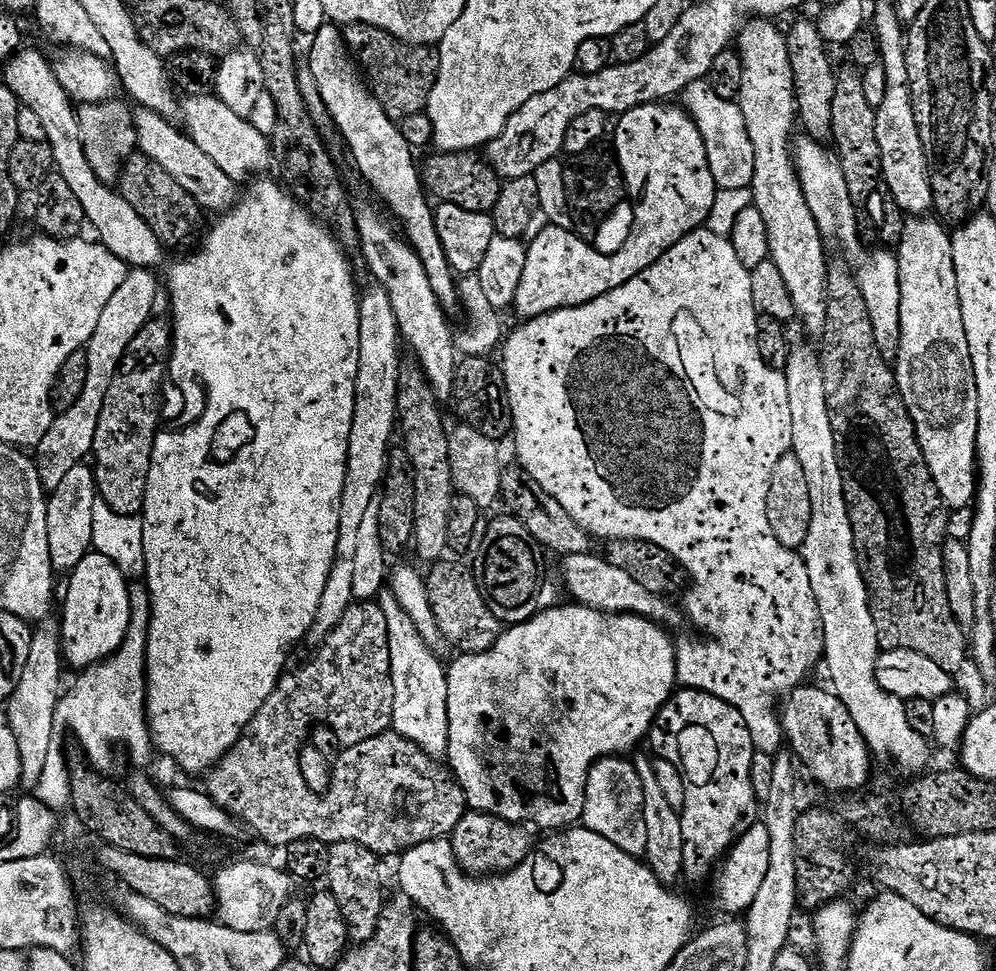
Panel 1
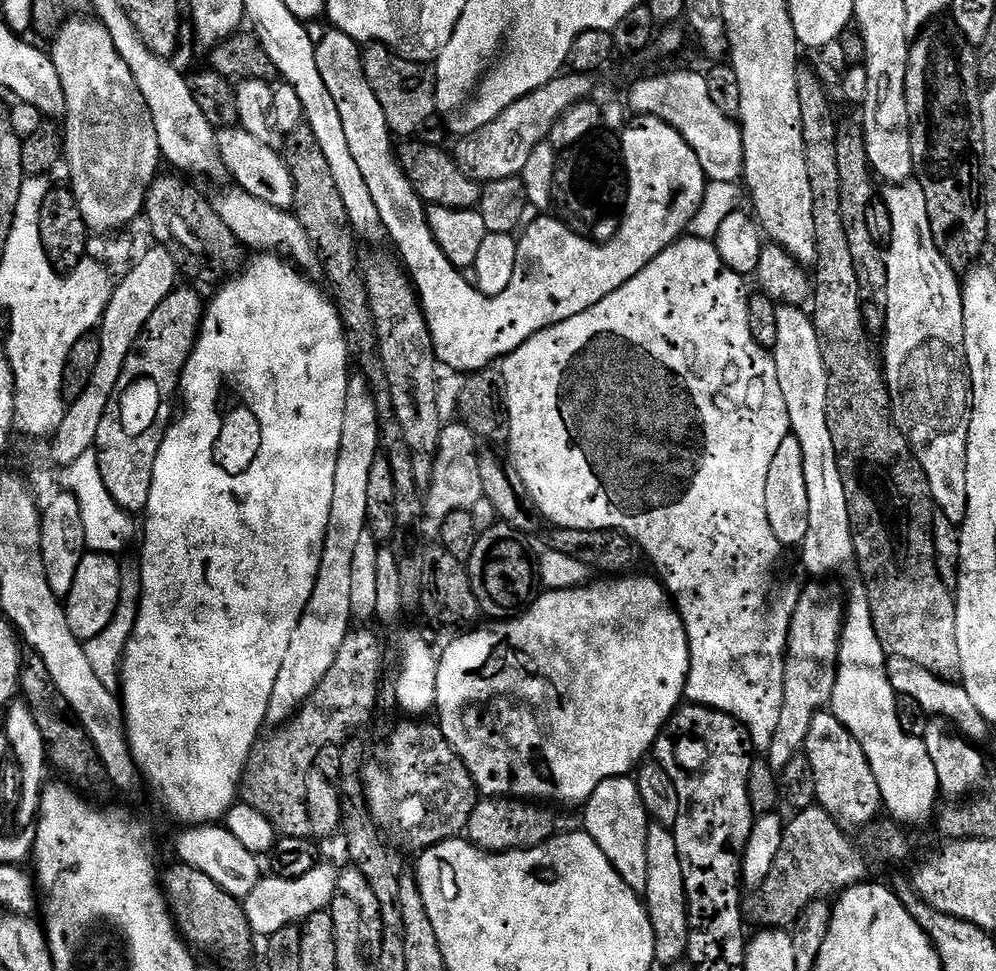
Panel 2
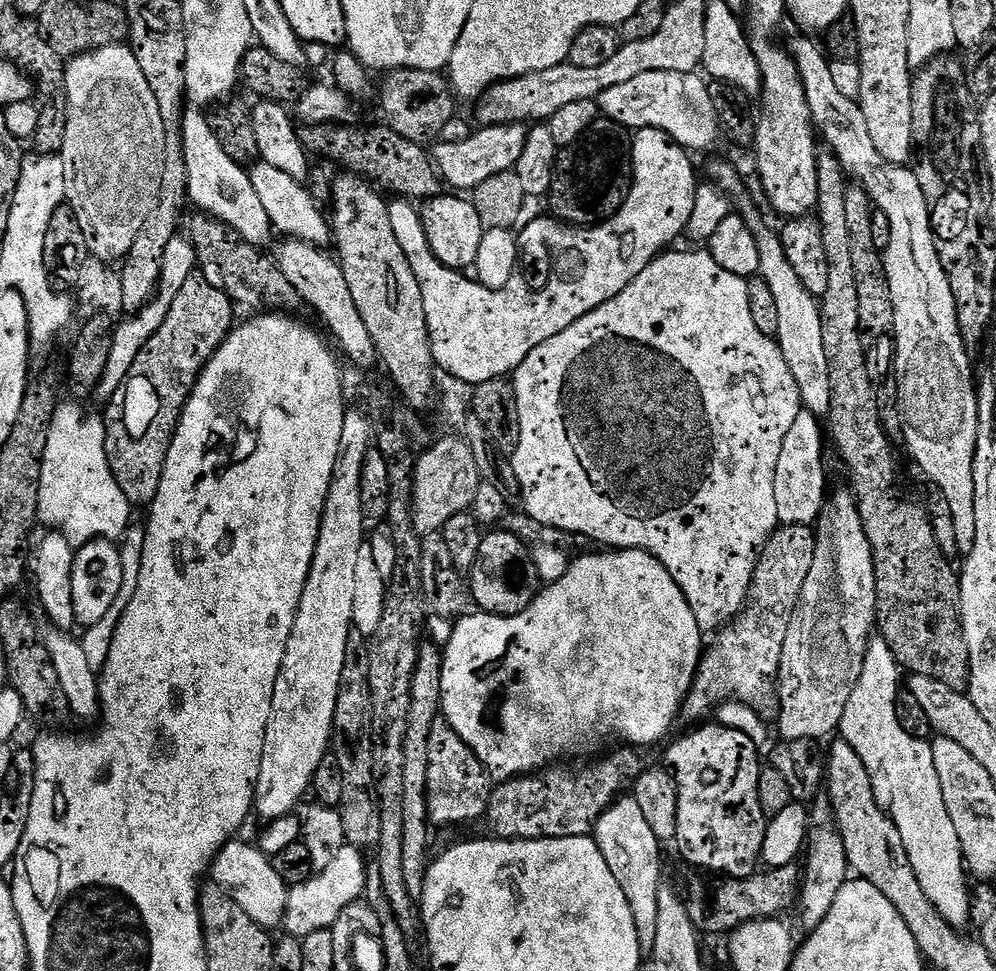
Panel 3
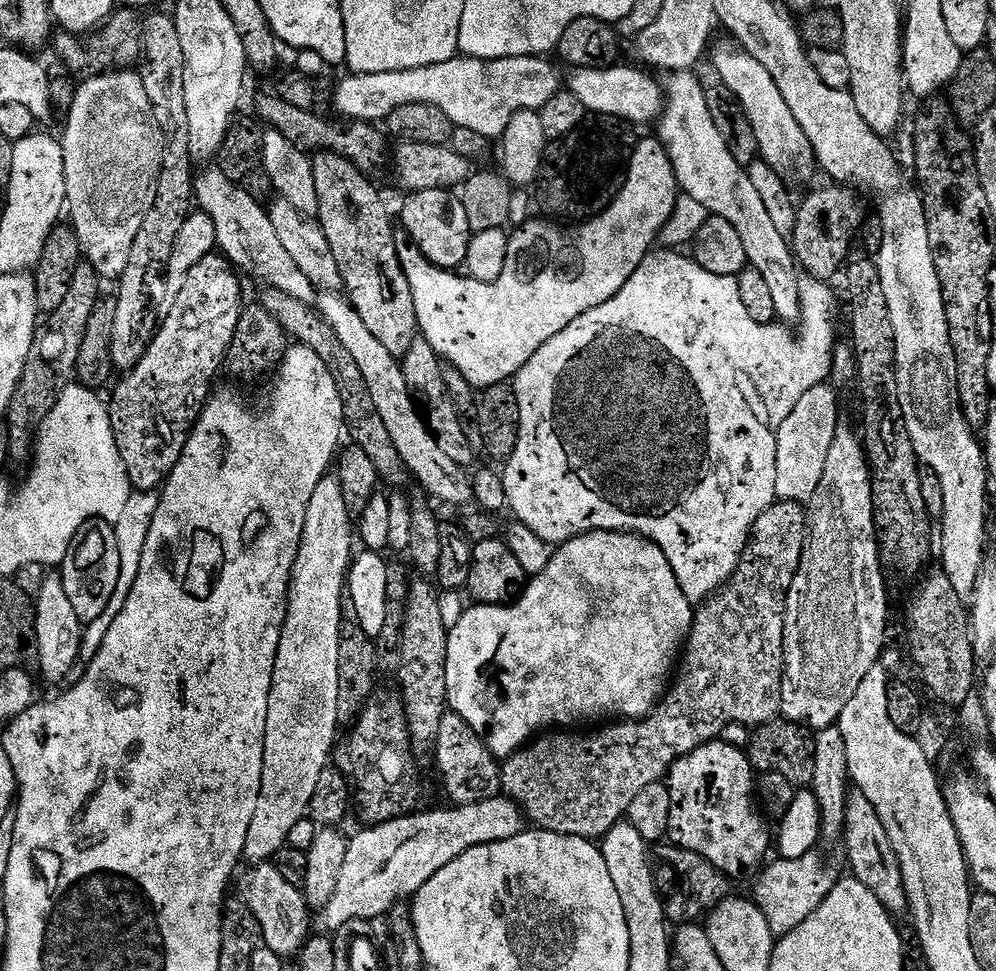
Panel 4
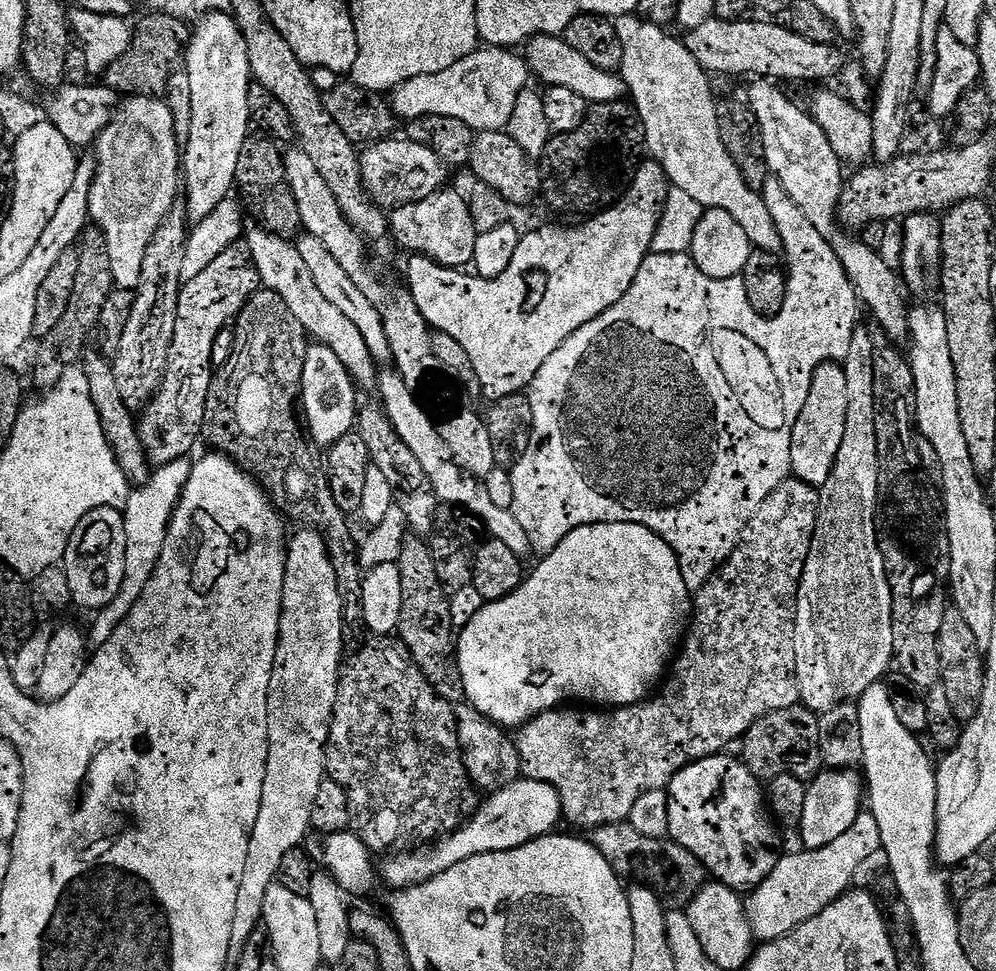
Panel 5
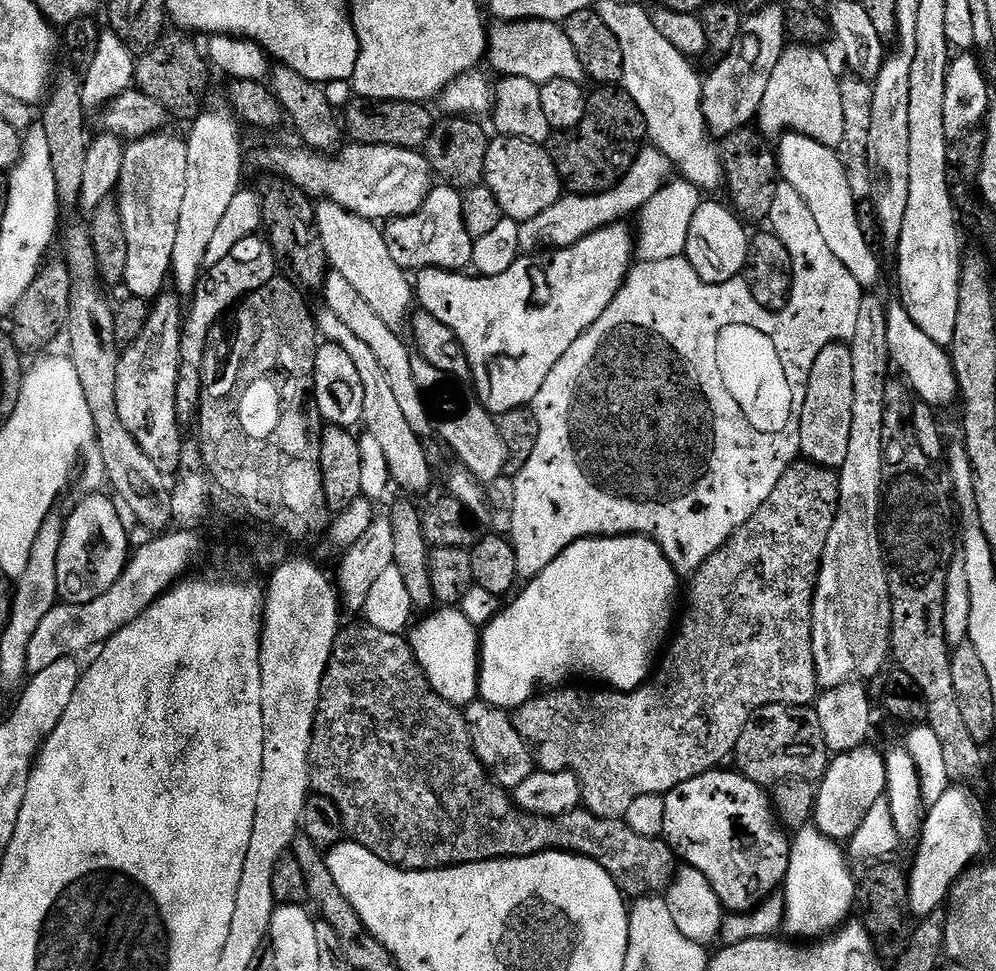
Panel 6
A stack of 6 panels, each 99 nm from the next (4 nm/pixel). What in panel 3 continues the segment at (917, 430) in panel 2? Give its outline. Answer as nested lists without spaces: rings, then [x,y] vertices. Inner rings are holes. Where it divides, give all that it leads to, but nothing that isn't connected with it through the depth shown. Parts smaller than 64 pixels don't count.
[[[798,35],[790,44],[792,60],[800,75],[808,109],[812,115],[812,127],[819,139],[826,143],[827,151],[833,152],[838,162],[849,177],[852,176],[859,187],[868,191],[873,205],[886,214],[890,222],[890,242],[883,249],[882,255],[886,266],[886,278],[890,282],[890,298],[894,302],[894,326],[892,340],[894,347],[894,372],[896,368],[896,408],[900,422],[900,432],[908,443],[908,452],[916,459],[916,464],[940,487],[944,500],[948,503],[948,512],[952,515],[952,536],[967,554],[974,542],[974,454],[976,453],[976,435],[980,429],[980,401],[978,384],[972,381],[972,360],[958,324],[956,299],[950,290],[946,270],[938,258],[936,239],[932,233],[932,223],[928,213],[926,194],[918,186],[918,178],[911,167],[903,164],[892,164],[878,149],[870,138],[870,129],[857,101],[846,98],[839,92],[833,81],[829,57],[825,49],[815,39],[807,35]]]

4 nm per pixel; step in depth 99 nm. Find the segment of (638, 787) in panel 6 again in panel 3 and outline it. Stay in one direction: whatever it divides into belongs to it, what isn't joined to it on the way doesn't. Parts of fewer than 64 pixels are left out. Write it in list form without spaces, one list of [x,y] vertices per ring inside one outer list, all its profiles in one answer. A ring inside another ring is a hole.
[[[788,525],[777,527],[760,552],[760,561],[756,564],[752,585],[748,591],[748,600],[744,609],[731,624],[724,625],[715,633],[712,645],[700,657],[700,665],[696,668],[696,677],[692,686],[684,695],[682,705],[683,719],[704,722],[715,713],[721,704],[739,702],[749,704],[765,722],[772,722],[780,715],[780,694],[778,677],[782,650],[786,642],[786,630],[790,626],[790,618],[796,609],[798,598],[802,594],[802,582],[806,582],[806,574],[810,574],[810,565],[814,562],[816,549],[816,533],[809,525]],[[616,750],[613,756],[605,755],[597,768],[568,768],[572,766],[549,766],[526,776],[497,783],[488,803],[486,821],[495,835],[502,840],[541,840],[542,838],[574,838],[592,836],[598,818],[625,791],[624,788],[637,780],[642,771],[639,751]]]

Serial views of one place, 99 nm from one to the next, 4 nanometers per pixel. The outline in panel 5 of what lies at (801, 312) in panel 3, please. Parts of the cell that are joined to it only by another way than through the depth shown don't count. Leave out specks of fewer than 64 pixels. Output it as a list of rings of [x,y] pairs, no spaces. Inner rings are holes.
[[[639,14],[617,16],[614,23],[618,42],[622,42],[622,62],[618,75],[624,82],[627,95],[632,95],[630,100],[636,113],[642,118],[647,155],[662,166],[672,188],[686,190],[686,194],[690,194],[690,198],[694,198],[694,202],[698,202],[705,210],[726,210],[726,214],[730,214],[734,222],[738,222],[738,226],[746,230],[746,238],[750,238],[753,249],[779,253],[784,240],[780,237],[781,229],[776,223],[773,209],[768,208],[763,195],[751,188],[746,178],[742,178],[734,158],[730,158],[722,142],[720,119],[716,113],[718,102],[716,98],[712,98],[712,80],[709,74],[698,64],[694,54],[690,54],[685,41],[680,38],[675,40],[661,25],[651,24]]]

